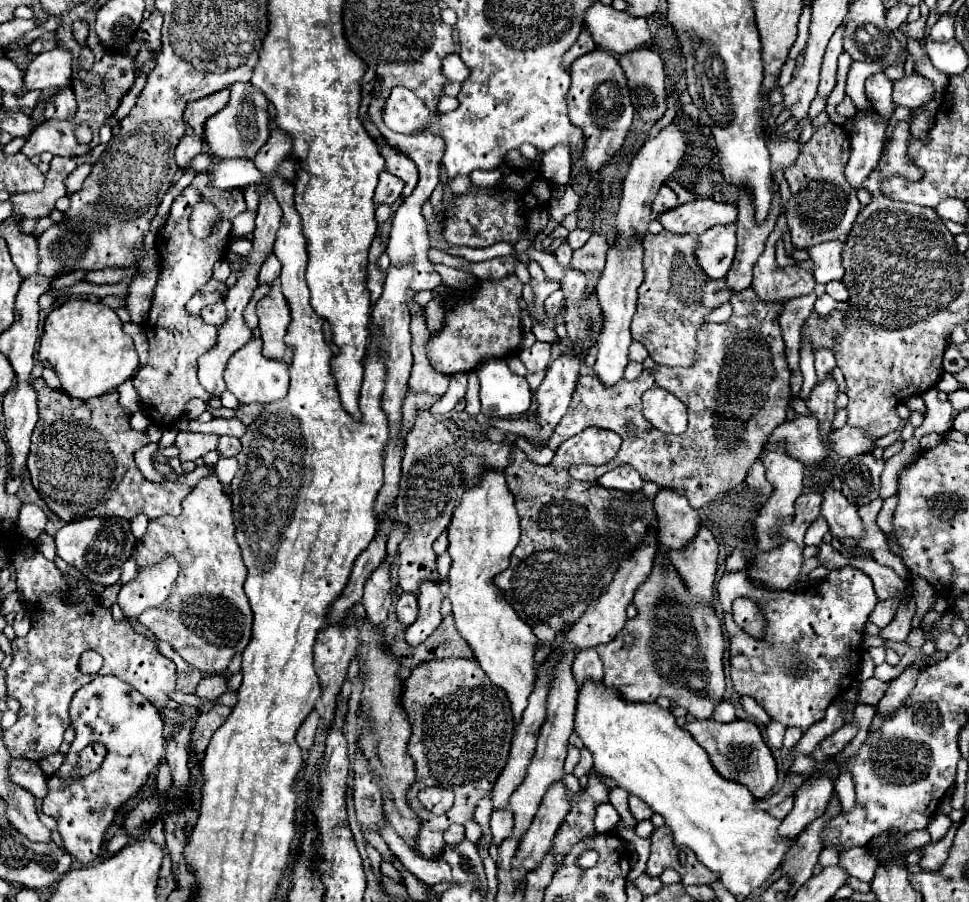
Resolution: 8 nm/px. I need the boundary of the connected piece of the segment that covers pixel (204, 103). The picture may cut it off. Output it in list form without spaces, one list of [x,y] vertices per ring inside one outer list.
[[[222,89],[214,95],[208,95],[200,101],[192,101],[188,103],[186,111],[184,111],[184,119],[186,123],[194,129],[196,135],[204,137],[204,121],[208,121],[208,117],[212,117],[212,113],[218,113],[230,99],[230,91]]]

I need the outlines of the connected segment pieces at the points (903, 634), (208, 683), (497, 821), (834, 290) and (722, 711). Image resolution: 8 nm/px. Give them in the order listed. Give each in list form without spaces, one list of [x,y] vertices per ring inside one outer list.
[[[904,599],[900,601],[900,607],[892,619],[890,625],[886,625],[882,631],[880,631],[880,637],[884,641],[904,641],[910,633],[910,621],[912,621],[912,615],[916,611],[916,605],[914,605],[914,599]]]
[[[206,675],[196,689],[196,697],[214,703],[220,695],[226,693],[226,689],[228,689],[228,675]]]
[[[502,809],[502,811],[494,811],[490,815],[490,829],[492,829],[492,843],[496,847],[500,847],[500,843],[510,835],[512,831],[512,813],[510,809]]]
[[[830,281],[828,285],[826,285],[826,293],[832,297],[832,299],[836,299],[836,301],[848,301],[848,289],[844,287],[844,283],[842,281]]]
[[[722,701],[720,705],[716,705],[716,713],[712,713],[712,719],[714,721],[720,721],[720,723],[730,723],[736,719],[736,709],[734,705],[730,705],[728,701]]]

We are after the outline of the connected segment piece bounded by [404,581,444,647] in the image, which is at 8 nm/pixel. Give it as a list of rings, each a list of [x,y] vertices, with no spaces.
[[[424,581],[420,585],[420,595],[418,595],[420,613],[418,613],[418,619],[410,627],[406,627],[406,635],[404,635],[410,647],[418,647],[420,643],[424,643],[442,623],[442,615],[440,615],[442,599],[444,599],[444,593],[436,583]]]

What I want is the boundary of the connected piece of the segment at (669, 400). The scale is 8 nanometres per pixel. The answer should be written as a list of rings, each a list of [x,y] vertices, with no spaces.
[[[659,387],[648,389],[642,395],[642,415],[660,431],[682,433],[686,429],[686,405]]]

